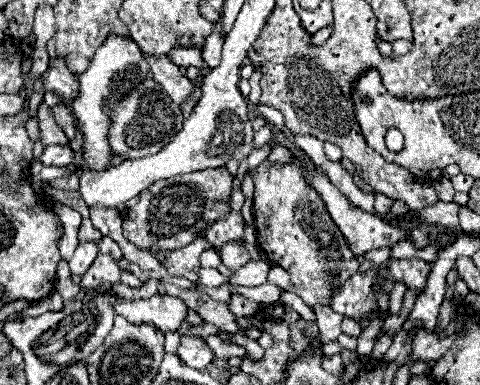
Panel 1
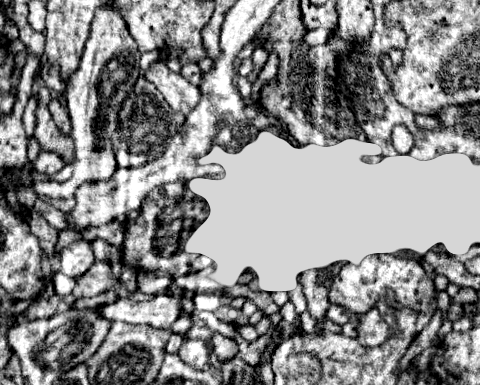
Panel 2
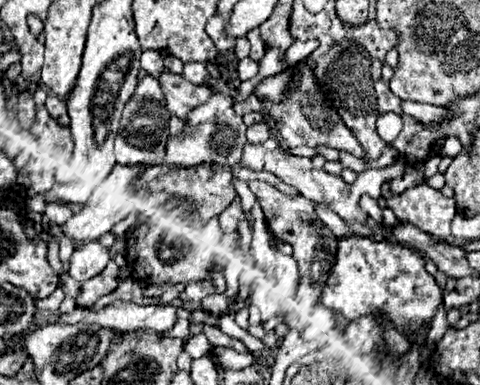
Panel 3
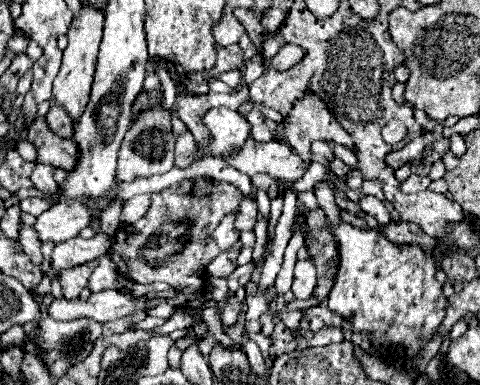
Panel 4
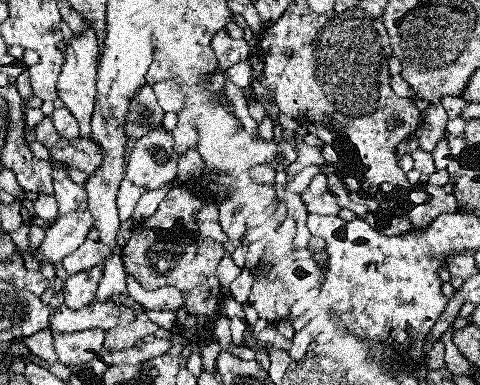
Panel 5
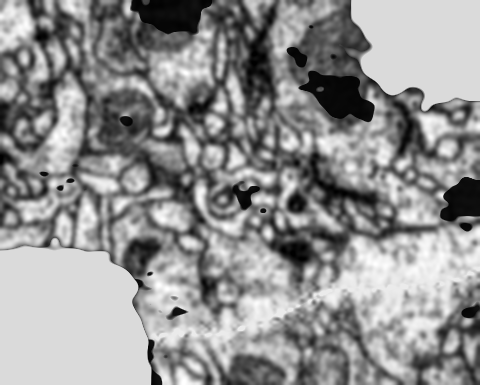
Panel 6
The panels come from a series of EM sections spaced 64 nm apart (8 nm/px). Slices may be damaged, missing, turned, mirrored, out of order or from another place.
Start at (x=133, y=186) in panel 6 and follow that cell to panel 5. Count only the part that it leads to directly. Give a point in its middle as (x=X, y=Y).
(x=154, y=163)

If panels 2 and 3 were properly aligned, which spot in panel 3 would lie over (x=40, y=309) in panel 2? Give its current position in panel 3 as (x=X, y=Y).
(x=52, y=314)

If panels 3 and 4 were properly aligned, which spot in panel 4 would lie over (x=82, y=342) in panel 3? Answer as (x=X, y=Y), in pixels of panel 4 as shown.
(x=75, y=332)

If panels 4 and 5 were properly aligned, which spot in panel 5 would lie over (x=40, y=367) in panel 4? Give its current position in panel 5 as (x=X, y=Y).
(x=40, y=375)

